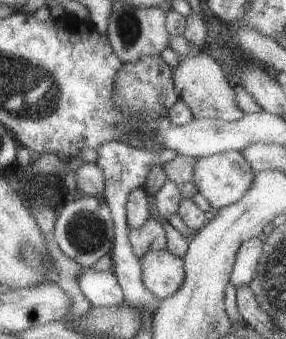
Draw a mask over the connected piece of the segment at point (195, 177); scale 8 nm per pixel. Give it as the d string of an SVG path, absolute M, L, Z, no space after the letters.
M224 151L212 156L195 158L195 160L196 166L194 166L191 181L196 184L196 188L215 211L238 202L248 192L248 188L256 178L256 170L249 166L244 155L238 151Z

